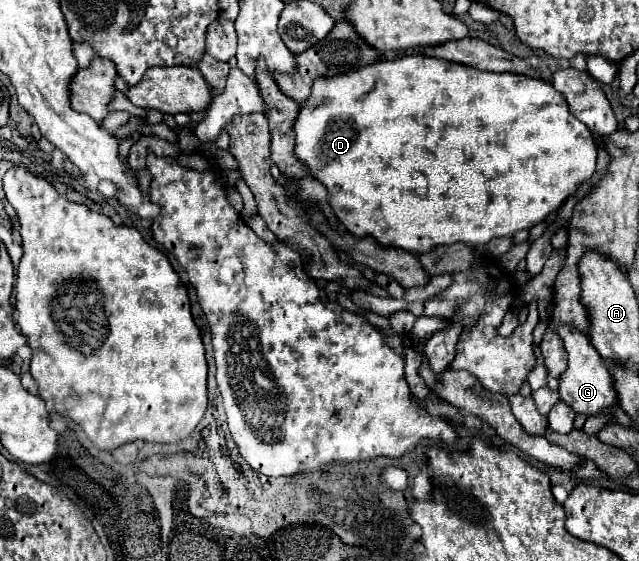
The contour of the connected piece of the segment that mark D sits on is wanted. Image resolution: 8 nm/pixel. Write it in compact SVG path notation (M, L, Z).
M416 53L404 55L402 59L396 61L378 61L378 65L370 65L352 71L348 75L316 79L312 87L312 97L302 105L298 121L294 123L294 131L296 131L296 155L308 165L312 177L330 191L330 205L338 221L356 237L372 235L376 241L380 241L380 245L402 247L410 253L414 251L426 253L434 245L452 245L452 243L484 247L490 239L512 237L516 231L538 225L550 213L554 213L566 201L566 197L570 197L578 189L580 183L592 177L592 173L596 171L596 155L598 155L590 129L570 113L568 103L552 87L552 83L508 71L504 73L480 71L468 65Z

